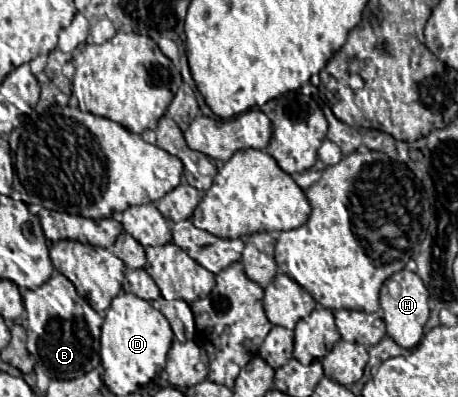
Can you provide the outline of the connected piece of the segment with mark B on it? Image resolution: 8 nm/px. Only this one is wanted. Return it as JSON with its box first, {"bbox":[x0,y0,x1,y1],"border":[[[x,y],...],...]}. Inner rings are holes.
{"bbox":[23,271,103,379],"border":[[[59,271],[35,291],[23,291],[27,309],[27,351],[41,363],[51,379],[75,379],[99,365],[99,335],[103,317],[79,297],[73,283]]]}

